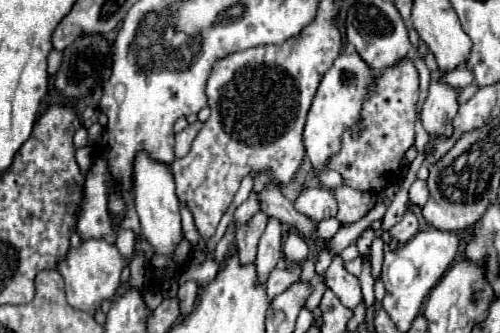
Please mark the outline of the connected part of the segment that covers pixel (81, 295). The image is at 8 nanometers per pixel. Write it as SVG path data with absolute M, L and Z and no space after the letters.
M85 240L79 248L71 248L67 258L59 260L57 270L61 272L65 280L65 292L69 306L83 310L87 314L95 314L101 308L101 302L111 298L117 292L119 276L123 266L127 264L125 258L121 258L115 244L107 244L105 240Z

